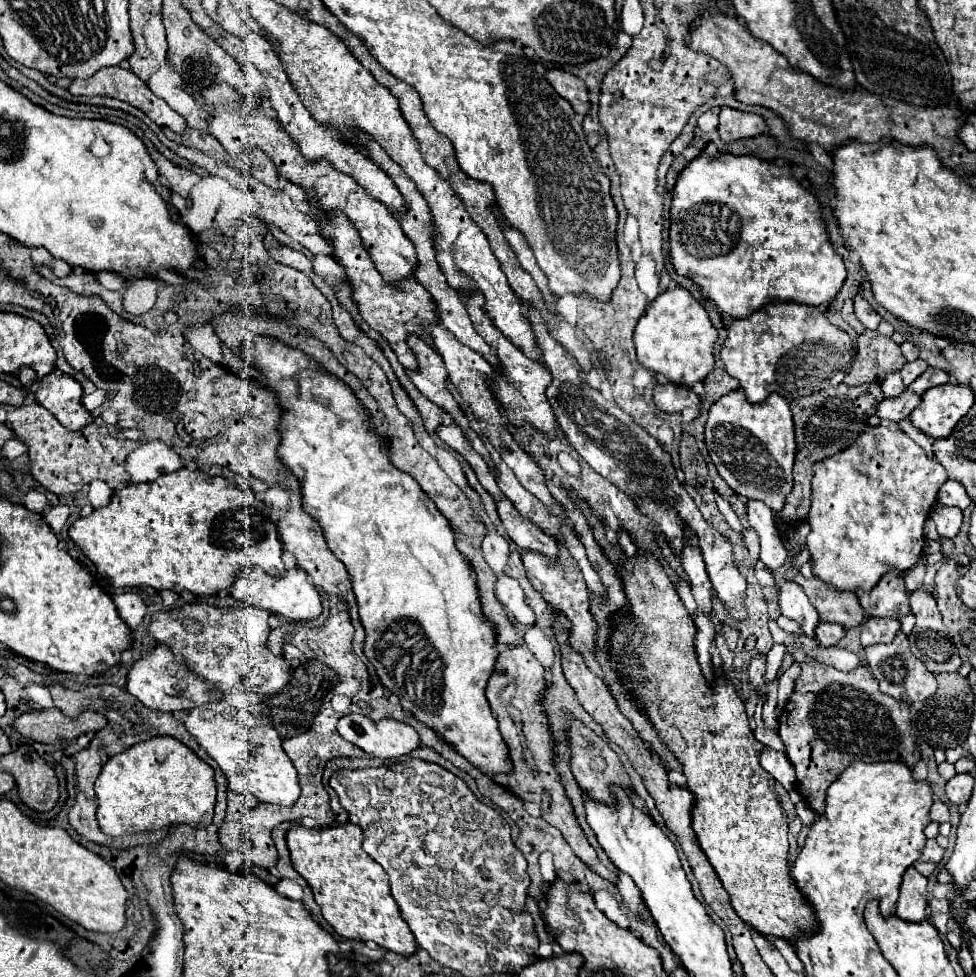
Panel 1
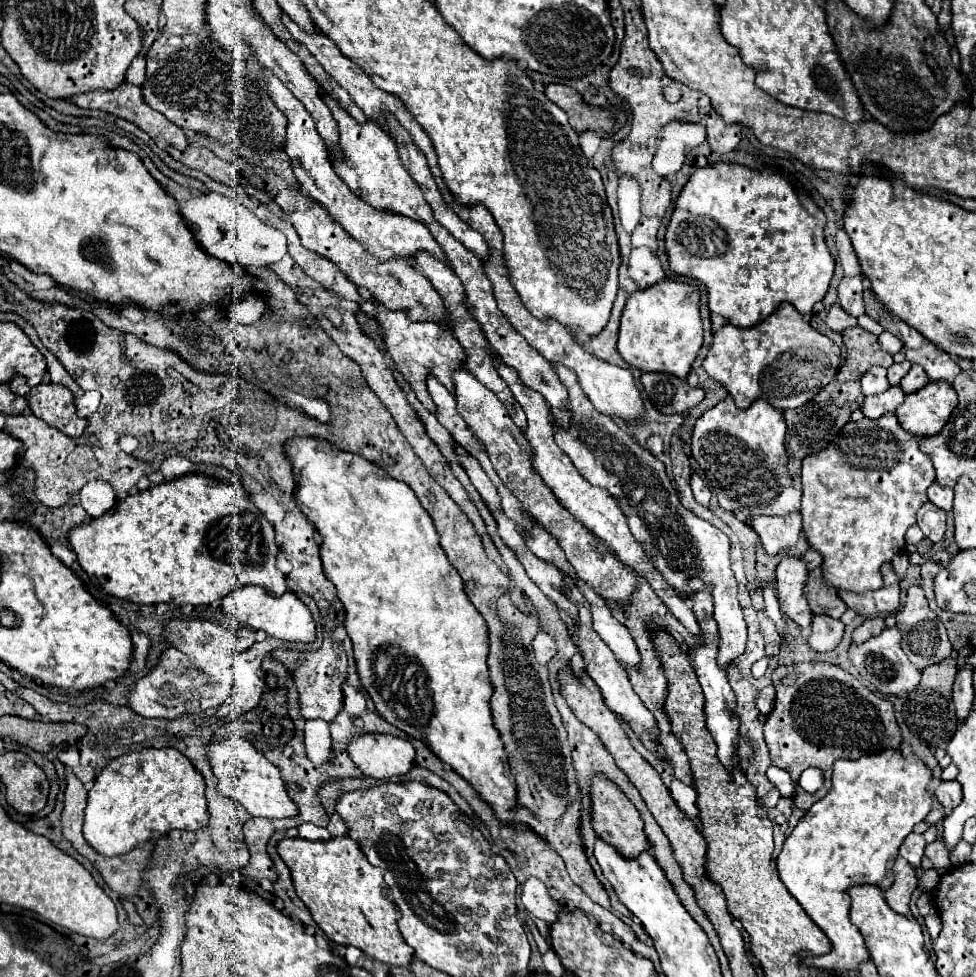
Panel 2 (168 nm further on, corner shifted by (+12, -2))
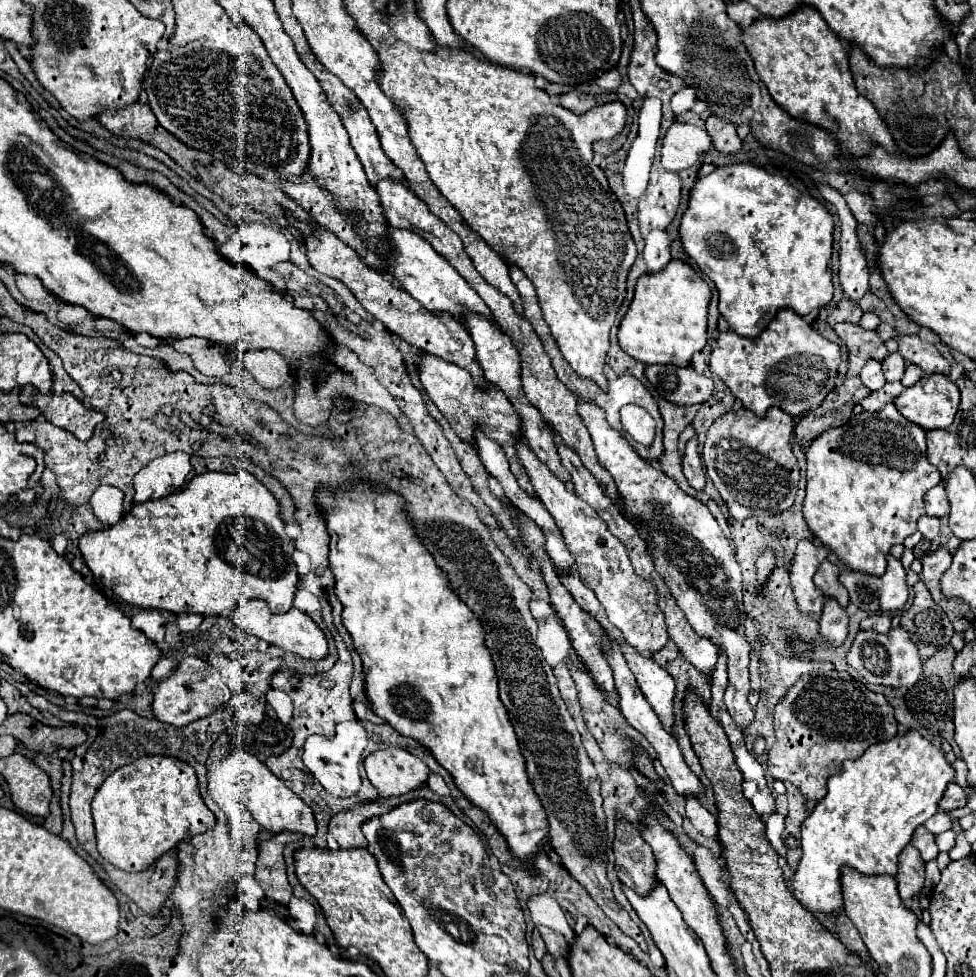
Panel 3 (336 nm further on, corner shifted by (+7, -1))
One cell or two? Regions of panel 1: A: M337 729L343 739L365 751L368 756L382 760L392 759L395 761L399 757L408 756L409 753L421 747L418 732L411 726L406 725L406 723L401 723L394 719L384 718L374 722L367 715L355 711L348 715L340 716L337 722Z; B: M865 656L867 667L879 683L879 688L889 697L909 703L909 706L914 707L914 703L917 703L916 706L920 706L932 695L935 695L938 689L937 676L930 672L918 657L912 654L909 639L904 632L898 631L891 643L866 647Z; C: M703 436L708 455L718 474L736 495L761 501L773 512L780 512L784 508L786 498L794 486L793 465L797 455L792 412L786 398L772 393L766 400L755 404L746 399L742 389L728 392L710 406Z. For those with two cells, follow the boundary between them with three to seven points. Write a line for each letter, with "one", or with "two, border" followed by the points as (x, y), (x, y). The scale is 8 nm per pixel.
A: one
B: one
C: one

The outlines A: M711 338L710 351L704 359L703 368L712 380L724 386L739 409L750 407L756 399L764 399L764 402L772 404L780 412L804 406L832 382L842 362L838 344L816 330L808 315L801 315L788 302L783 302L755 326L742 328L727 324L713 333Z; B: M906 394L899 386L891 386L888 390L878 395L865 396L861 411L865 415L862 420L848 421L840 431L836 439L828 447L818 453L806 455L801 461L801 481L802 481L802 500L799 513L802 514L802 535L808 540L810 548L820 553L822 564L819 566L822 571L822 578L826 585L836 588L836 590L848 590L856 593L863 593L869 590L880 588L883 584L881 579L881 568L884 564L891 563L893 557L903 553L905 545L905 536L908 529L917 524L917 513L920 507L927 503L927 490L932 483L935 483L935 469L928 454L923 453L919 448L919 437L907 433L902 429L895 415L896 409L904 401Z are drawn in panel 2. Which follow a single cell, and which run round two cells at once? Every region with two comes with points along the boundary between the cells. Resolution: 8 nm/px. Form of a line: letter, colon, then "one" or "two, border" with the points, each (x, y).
A: one
B: two, border (894, 413), (884, 413), (878, 418), (872, 419), (864, 416)

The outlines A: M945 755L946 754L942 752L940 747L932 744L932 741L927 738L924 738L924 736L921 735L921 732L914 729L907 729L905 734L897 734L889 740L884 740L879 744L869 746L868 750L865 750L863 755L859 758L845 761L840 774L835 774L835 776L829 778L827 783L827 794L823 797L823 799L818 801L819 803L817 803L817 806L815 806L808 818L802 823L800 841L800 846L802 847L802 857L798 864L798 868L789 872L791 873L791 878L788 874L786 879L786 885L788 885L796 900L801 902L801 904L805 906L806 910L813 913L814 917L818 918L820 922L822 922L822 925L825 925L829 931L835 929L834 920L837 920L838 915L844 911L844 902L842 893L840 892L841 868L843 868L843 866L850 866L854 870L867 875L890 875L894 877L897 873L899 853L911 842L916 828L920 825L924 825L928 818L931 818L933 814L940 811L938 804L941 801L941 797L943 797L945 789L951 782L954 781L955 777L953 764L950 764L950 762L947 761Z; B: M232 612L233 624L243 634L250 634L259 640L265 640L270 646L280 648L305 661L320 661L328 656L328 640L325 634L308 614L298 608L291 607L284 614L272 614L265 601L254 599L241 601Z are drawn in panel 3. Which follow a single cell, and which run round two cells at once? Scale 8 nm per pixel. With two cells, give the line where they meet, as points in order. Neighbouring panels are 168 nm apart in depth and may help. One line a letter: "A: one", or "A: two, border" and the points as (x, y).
A: one
B: one

